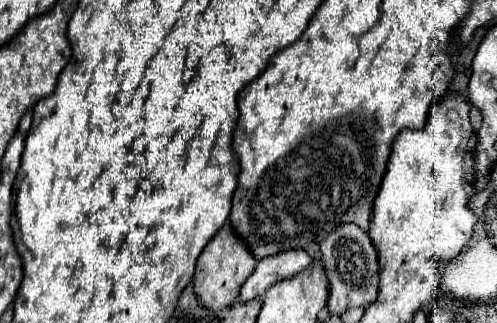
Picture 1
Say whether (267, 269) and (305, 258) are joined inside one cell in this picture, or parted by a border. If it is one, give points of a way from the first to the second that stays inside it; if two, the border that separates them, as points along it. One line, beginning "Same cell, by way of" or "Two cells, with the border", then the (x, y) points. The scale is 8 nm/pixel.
Same cell, by way of (286, 267)

